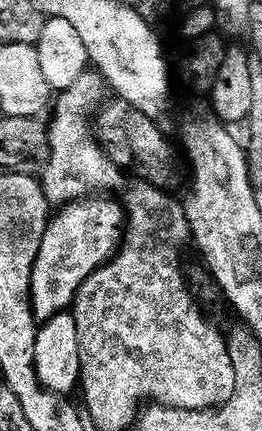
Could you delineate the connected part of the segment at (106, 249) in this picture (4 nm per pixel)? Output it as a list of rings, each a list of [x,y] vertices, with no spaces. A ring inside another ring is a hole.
[[[97,195],[73,201],[53,214],[31,271],[32,313],[39,324],[44,324],[58,313],[67,312],[75,304],[82,283],[111,261],[123,244],[125,232],[123,204],[112,197]]]

